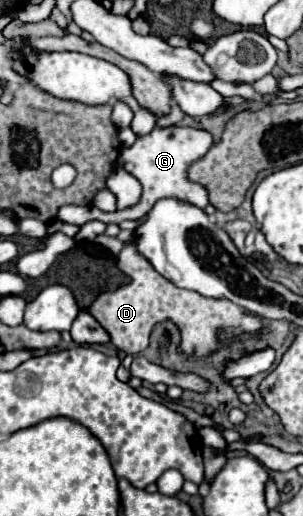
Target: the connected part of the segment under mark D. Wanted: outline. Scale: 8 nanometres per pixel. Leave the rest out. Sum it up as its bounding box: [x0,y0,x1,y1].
[88,246,261,356]

